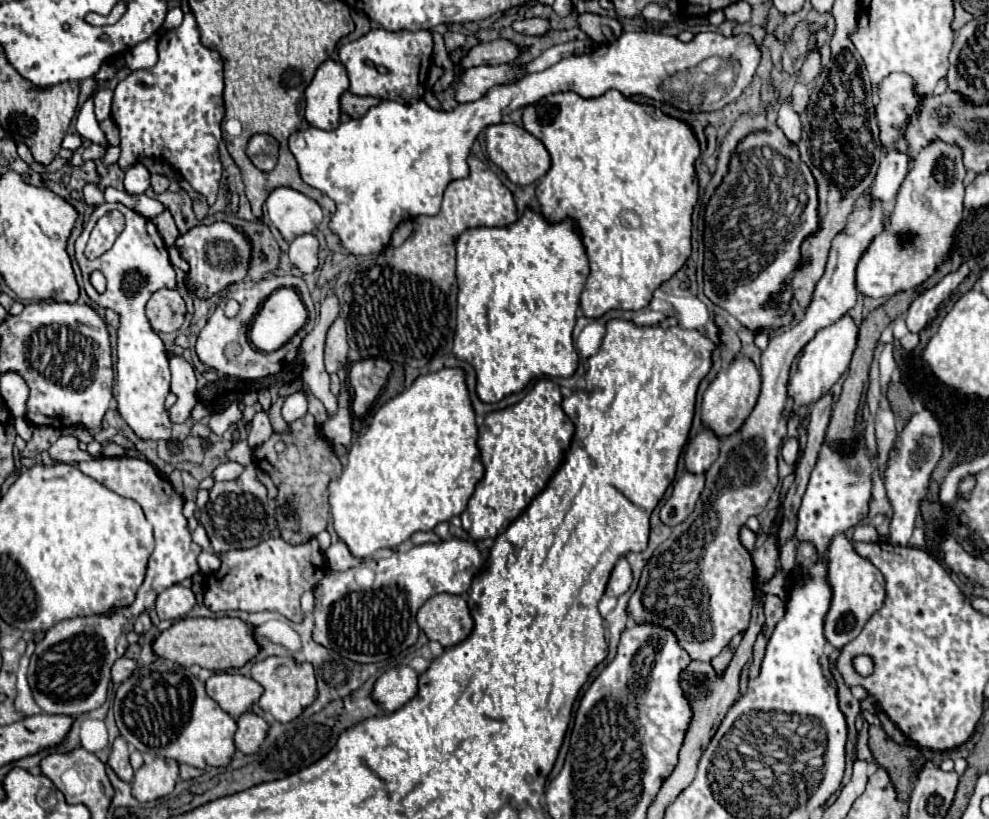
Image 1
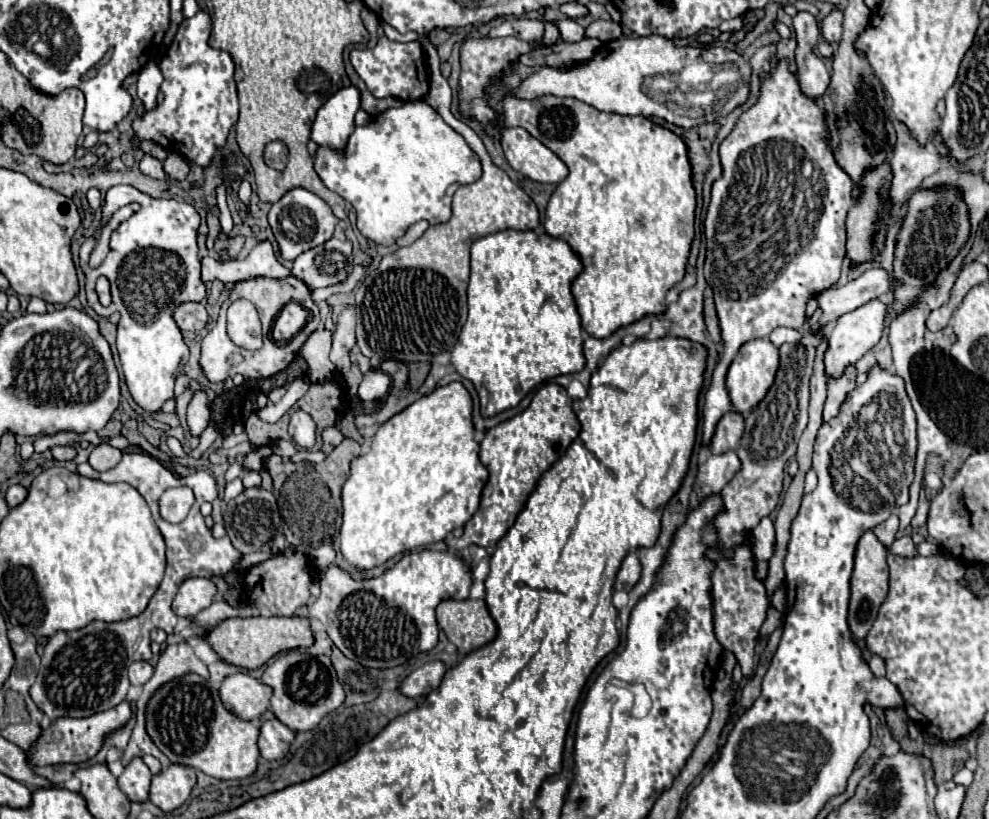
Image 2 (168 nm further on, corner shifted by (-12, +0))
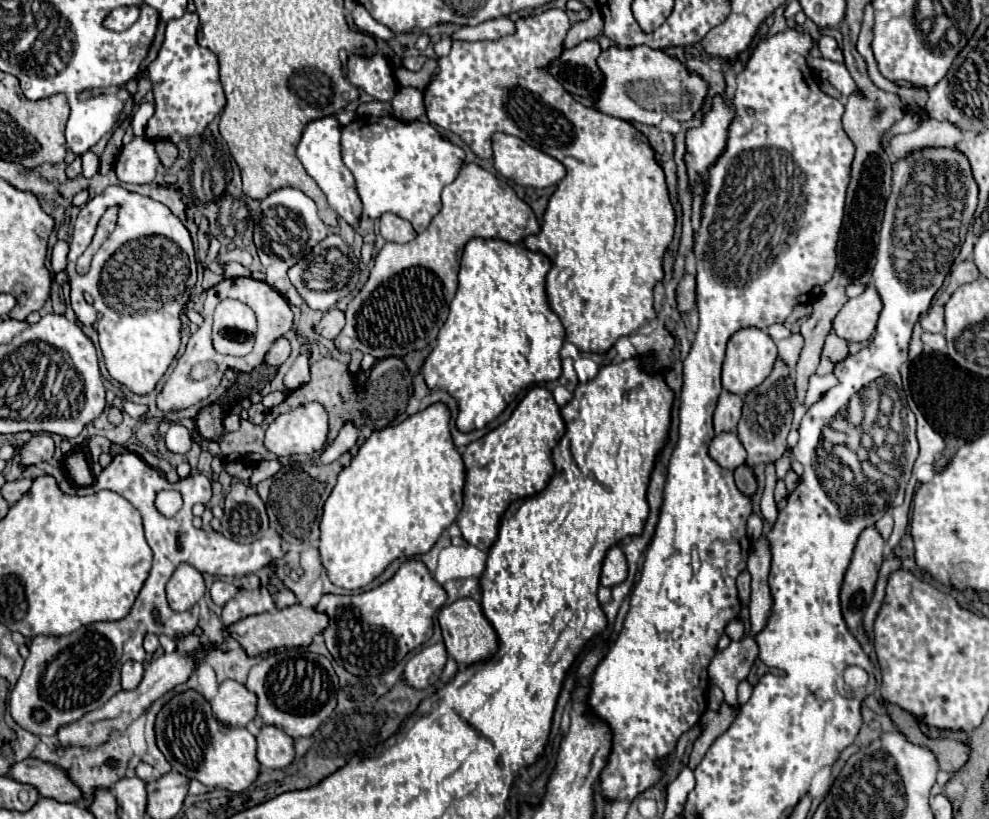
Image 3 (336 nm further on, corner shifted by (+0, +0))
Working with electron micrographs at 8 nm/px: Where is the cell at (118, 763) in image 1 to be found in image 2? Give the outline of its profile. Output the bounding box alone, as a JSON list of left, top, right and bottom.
[117,758,151,802]

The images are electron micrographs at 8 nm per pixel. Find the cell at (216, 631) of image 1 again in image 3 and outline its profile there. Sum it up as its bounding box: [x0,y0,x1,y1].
[223,604,327,656]

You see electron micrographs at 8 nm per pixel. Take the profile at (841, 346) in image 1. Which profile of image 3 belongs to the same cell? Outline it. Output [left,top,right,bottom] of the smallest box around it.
[833,284,883,342]

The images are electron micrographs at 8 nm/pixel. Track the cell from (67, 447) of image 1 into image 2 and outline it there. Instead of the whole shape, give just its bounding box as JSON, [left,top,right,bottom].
[51,446,77,462]

